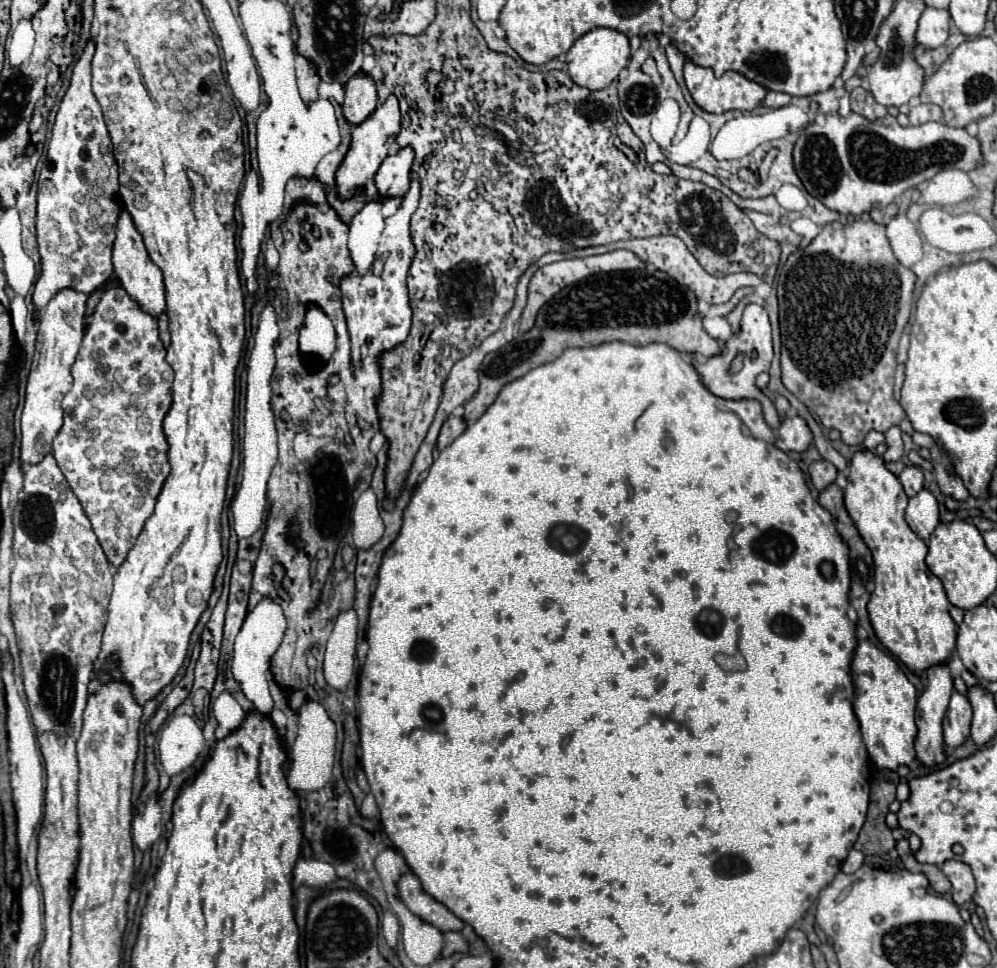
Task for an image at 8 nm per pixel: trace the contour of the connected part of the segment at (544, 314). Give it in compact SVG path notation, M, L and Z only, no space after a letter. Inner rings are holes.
M656 269L616 271L586 277L560 293L556 293L536 315L530 331L508 343L506 347L488 353L480 365L480 389L464 405L464 421L472 425L496 399L500 389L526 375L530 369L550 363L568 347L594 347L606 341L626 341L632 345L666 343L680 353L698 353L712 357L720 353L720 345L712 339L698 317L696 295Z

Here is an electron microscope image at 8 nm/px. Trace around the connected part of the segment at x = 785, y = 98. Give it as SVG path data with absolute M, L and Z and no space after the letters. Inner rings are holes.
M770 91L762 105L766 105L766 107L784 107L784 105L790 103L790 99L792 97L788 93L774 93L774 91Z

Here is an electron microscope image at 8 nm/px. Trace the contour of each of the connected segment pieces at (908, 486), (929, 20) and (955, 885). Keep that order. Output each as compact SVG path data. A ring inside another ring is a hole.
M914 465L906 467L906 469L898 475L898 479L900 479L900 483L902 483L902 487L904 487L904 491L906 491L908 497L914 497L914 495L924 487L924 475L922 475L922 471L920 471L918 467L914 467Z
M926 7L918 21L916 45L924 49L936 49L946 43L948 35L950 35L950 13Z
M946 861L942 865L942 871L944 875L950 879L952 883L952 897L954 897L954 903L956 905L966 905L972 901L972 895L976 891L976 885L974 885L974 875L972 875L972 869L966 865L966 863L960 863L960 861Z

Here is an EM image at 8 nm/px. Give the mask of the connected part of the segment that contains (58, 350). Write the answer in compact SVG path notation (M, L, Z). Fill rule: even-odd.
M62 289L40 313L38 325L38 341L36 353L32 361L32 369L26 385L26 399L22 409L22 447L20 461L22 465L36 465L48 453L52 453L52 441L62 427L62 399L72 387L70 367L76 361L82 335L84 335L84 309L86 309L84 293L74 289Z

